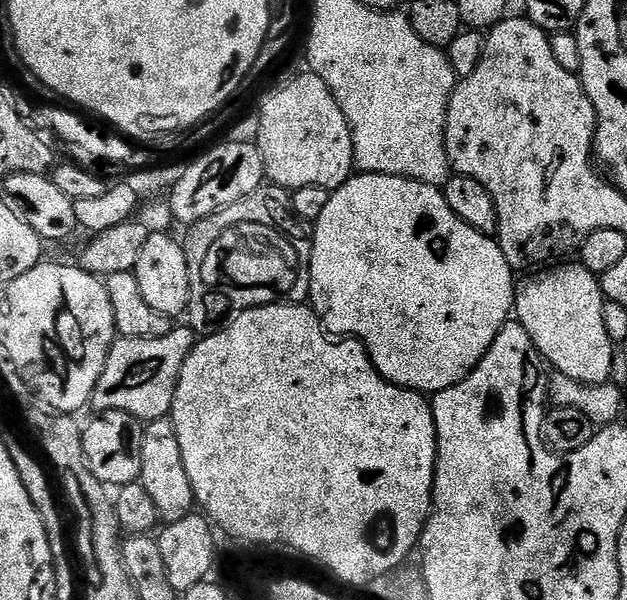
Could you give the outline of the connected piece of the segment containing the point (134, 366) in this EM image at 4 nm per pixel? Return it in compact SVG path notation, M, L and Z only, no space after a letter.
M187 324L173 325L172 330L158 340L117 337L110 348L106 368L102 368L102 376L98 376L98 384L92 393L91 409L94 408L96 412L126 412L145 424L169 417L182 364L186 364L186 356L190 356L197 341L196 331Z

